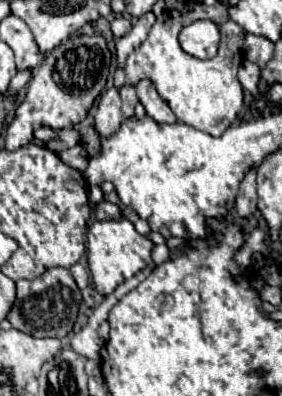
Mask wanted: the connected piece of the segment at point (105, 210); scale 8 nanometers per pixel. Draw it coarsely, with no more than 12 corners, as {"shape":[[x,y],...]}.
{"shape":[[111,202],[95,206],[95,218],[121,218],[121,208]]}

